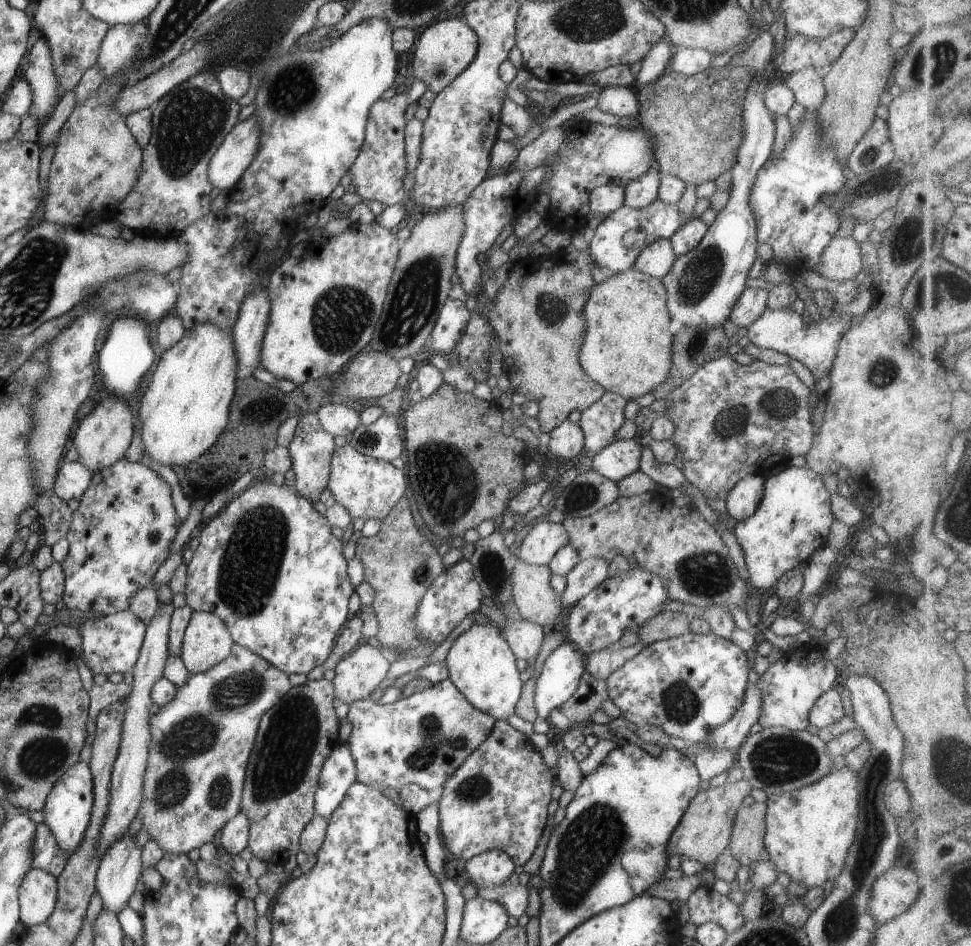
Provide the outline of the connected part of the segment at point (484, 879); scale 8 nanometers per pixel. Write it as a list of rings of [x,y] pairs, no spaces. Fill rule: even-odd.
[[[497,849],[480,852],[463,864],[469,884],[477,889],[482,886],[499,886],[507,882],[513,868],[515,865],[509,856]]]

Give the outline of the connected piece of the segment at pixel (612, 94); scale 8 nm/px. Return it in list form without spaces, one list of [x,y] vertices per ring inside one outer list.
[[[608,86],[595,94],[596,107],[622,119],[633,119],[638,114],[638,101],[631,87]]]

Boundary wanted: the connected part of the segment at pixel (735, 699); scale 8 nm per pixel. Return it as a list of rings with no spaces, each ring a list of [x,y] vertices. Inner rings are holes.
[[[687,631],[681,636],[655,641],[629,658],[623,666],[605,678],[607,696],[620,710],[620,716],[627,722],[640,727],[658,726],[671,738],[680,738],[688,745],[705,742],[707,736],[725,724],[743,702],[747,676],[749,676],[748,655],[730,640],[719,638],[711,632],[703,635]]]

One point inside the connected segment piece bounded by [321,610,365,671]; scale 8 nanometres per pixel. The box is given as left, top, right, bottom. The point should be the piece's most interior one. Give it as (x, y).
(350, 637)

